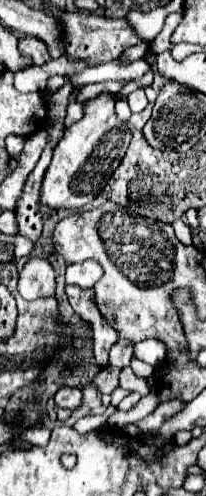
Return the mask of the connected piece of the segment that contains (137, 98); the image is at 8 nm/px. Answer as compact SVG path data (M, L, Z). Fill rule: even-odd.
M138 89L127 96L129 107L132 113L141 112L148 104L144 89Z

